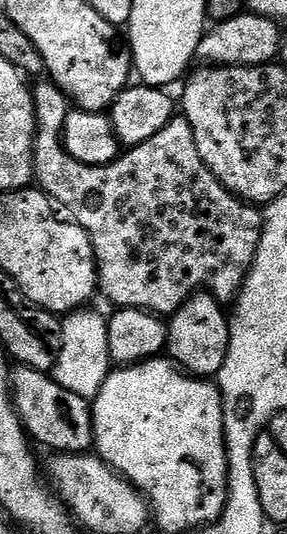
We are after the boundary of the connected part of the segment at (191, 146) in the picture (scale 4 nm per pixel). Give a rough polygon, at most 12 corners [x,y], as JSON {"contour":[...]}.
{"contour":[[36,84],[35,181],[89,235],[99,289],[170,315],[234,302],[263,215],[186,117],[111,165],[63,145]]}

